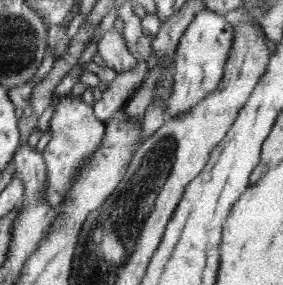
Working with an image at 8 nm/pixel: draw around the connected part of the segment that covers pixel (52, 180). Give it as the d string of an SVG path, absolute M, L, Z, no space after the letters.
M66 96L57 102L50 119L51 140L42 151L45 172L47 172L43 198L51 207L56 208L63 202L69 189L69 182L73 179L75 172L80 170L85 157L97 151L105 135L105 128L104 122L93 113L92 103L87 96L72 99Z

